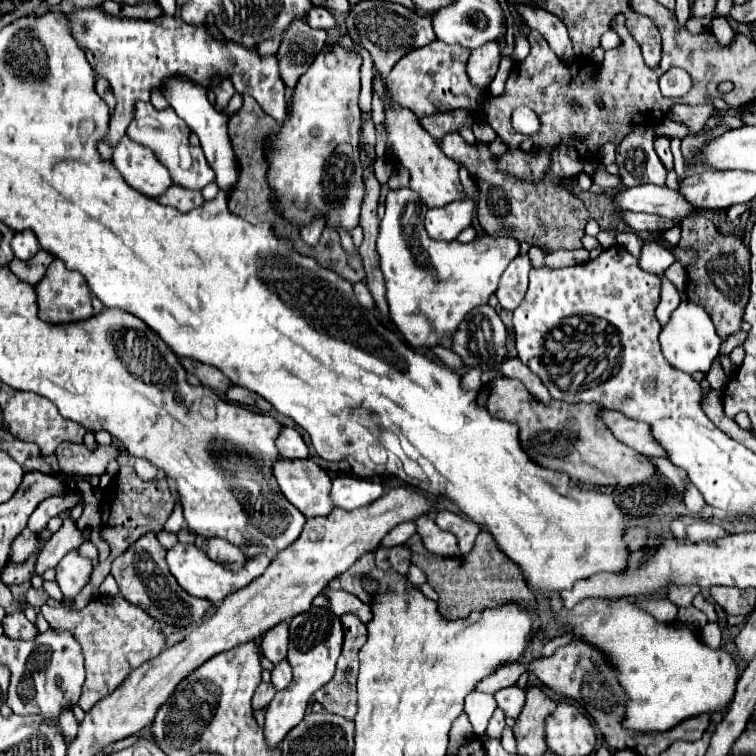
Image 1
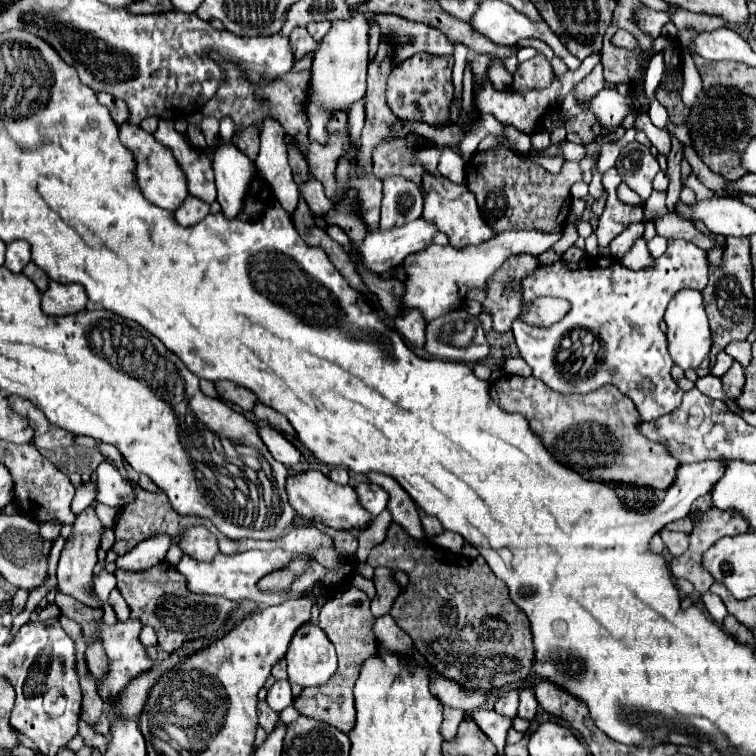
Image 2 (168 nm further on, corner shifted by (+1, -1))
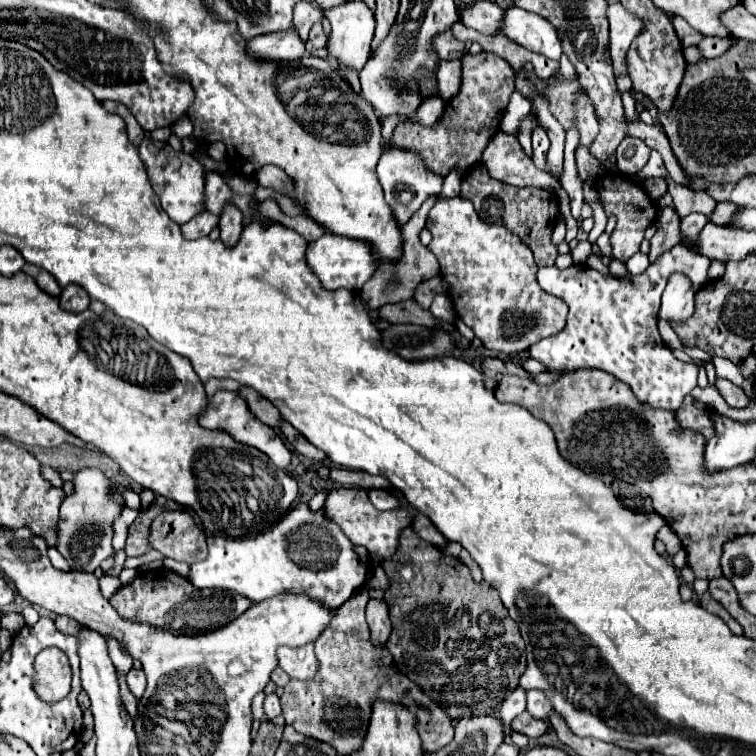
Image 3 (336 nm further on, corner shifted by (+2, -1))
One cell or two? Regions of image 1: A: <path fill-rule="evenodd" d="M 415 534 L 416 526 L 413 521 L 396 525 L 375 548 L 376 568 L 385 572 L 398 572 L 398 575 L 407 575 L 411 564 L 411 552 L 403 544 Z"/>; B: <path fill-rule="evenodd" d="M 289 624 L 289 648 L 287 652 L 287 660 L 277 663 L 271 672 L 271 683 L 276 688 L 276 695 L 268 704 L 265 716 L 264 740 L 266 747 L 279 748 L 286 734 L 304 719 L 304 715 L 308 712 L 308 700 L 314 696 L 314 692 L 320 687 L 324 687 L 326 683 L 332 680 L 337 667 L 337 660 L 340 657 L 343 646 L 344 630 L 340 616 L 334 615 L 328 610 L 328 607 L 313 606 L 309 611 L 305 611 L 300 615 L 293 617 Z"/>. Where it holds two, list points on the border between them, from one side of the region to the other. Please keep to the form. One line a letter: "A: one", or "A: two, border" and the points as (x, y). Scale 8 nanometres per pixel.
A: two, border (402, 545), (379, 547), (375, 550)
B: two, border (287, 659), (292, 677), (287, 686), (276, 692)

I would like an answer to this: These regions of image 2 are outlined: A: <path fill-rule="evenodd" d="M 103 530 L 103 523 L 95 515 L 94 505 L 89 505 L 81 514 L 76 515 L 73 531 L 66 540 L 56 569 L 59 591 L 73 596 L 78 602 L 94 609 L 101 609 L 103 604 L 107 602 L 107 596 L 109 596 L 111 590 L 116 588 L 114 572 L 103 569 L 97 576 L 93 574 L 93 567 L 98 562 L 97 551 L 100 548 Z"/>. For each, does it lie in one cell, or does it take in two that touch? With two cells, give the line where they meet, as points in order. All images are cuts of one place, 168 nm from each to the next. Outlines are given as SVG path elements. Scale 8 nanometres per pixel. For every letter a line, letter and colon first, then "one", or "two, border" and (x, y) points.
A: two, border (94, 576), (93, 589), (103, 603)

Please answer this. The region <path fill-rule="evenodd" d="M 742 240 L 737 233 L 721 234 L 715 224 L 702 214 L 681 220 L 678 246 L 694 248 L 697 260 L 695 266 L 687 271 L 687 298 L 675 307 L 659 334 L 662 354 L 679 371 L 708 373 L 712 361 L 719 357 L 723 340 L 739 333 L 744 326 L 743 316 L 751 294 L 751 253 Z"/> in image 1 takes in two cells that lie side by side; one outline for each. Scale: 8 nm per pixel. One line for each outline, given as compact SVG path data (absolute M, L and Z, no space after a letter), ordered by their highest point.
M702 214L681 220L678 246L694 248L697 252L695 266L687 271L686 299L704 307L723 340L742 330L745 307L751 294L751 253L742 240L737 233L721 234L715 224Z
M687 299L681 300L680 305L675 307L668 323L661 326L659 334L662 354L668 363L679 371L689 374L696 371L708 373L708 369L712 367L712 361L719 357L722 342L723 339L718 336L715 325L704 307Z

